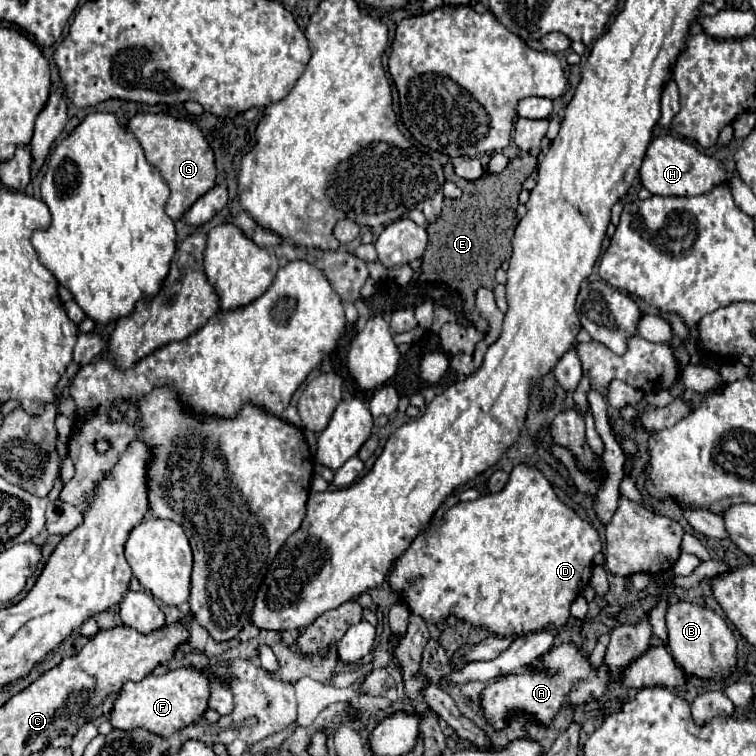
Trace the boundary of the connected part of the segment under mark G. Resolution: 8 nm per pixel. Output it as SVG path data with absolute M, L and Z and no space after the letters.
M139 113L129 119L127 131L131 131L137 137L149 165L153 165L163 175L163 179L171 189L171 197L165 203L165 213L173 221L181 219L185 211L189 211L191 205L215 185L213 149L205 141L201 129L195 123L179 121L165 113L157 113L157 115Z

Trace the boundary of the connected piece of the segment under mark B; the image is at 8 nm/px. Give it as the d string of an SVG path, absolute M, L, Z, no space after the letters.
M677 601L667 609L667 629L671 655L687 675L717 683L721 683L717 677L731 677L737 665L737 641L727 623L715 611L697 603Z

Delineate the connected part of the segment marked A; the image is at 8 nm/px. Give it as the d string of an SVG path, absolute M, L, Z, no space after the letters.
M563 643L559 647L553 647L541 657L541 661L543 661L541 671L511 673L491 683L483 691L483 711L485 711L485 717L495 725L495 729L505 727L507 715L511 711L525 711L531 717L535 717L539 723L547 725L565 703L577 705L577 703L589 703L597 697L603 697L607 691L607 685L611 683L607 665L595 671L589 665L587 657L581 655L573 643Z

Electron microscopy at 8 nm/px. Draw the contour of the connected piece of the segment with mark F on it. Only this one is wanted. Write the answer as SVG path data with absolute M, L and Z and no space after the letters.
M187 667L187 669L175 669L165 675L147 675L143 681L127 681L119 689L119 695L113 703L111 709L111 725L121 731L131 731L131 729L147 729L159 737L169 737L175 731L181 731L183 727L197 723L207 705L209 699L209 669L197 669L197 667Z

